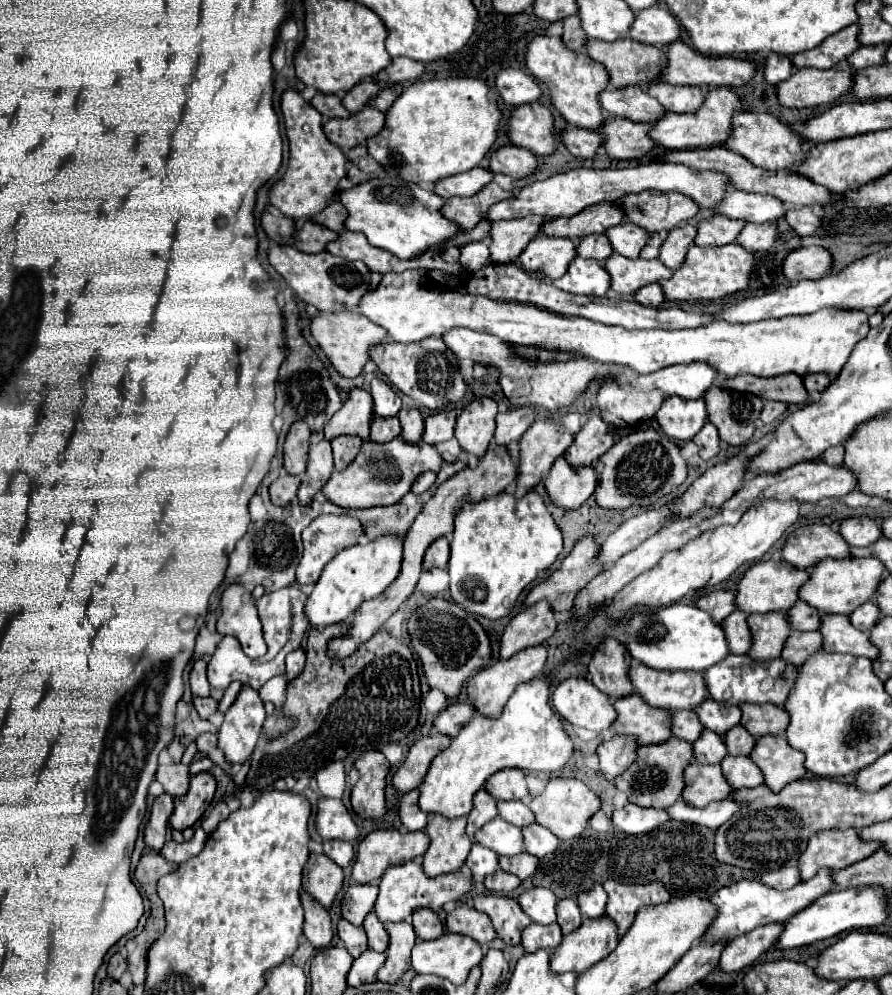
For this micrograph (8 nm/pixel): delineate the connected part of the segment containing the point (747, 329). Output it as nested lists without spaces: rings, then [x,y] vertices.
[[[404,271],[404,273],[386,273],[378,285],[376,291],[366,293],[362,297],[362,305],[358,307],[362,315],[366,315],[376,325],[382,325],[390,337],[398,343],[414,343],[422,341],[426,337],[442,337],[446,331],[454,327],[464,327],[480,333],[496,335],[512,345],[530,345],[538,349],[548,351],[568,351],[578,353],[582,357],[600,361],[600,363],[618,363],[634,369],[636,373],[648,375],[668,365],[678,363],[694,363],[694,361],[706,361],[710,367],[714,367],[724,377],[736,377],[736,375],[758,375],[758,377],[774,377],[783,373],[796,373],[806,375],[808,373],[840,373],[842,365],[848,361],[854,345],[866,337],[868,333],[868,315],[866,313],[830,313],[830,309],[822,309],[818,313],[806,315],[806,317],[782,317],[782,319],[770,319],[770,321],[758,321],[750,325],[726,325],[724,321],[712,321],[708,325],[690,327],[690,329],[624,329],[614,325],[596,323],[584,317],[564,317],[550,313],[546,309],[540,309],[536,305],[518,303],[518,301],[492,301],[482,295],[470,295],[462,289],[450,289],[442,287],[440,283],[432,281],[424,271]]]

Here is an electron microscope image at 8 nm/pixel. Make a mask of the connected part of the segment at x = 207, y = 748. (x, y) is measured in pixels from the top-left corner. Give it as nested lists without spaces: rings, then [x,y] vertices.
[[[202,733],[196,739],[196,747],[200,753],[208,755],[214,763],[218,763],[222,767],[222,753],[218,753],[218,745],[216,745],[216,735],[214,733]]]

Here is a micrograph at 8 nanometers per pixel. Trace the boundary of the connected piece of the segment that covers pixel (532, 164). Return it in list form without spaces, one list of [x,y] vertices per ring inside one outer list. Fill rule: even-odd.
[[[516,145],[500,147],[490,157],[490,171],[508,175],[512,179],[530,177],[536,171],[536,167],[538,167],[536,155],[530,153],[528,149],[516,147]]]

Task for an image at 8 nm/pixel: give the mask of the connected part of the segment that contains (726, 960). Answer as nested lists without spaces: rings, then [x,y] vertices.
[[[766,925],[744,933],[742,937],[736,937],[734,941],[730,941],[730,945],[722,949],[718,969],[724,973],[732,973],[750,967],[762,953],[770,949],[770,945],[774,945],[778,929],[782,929],[782,925]]]

